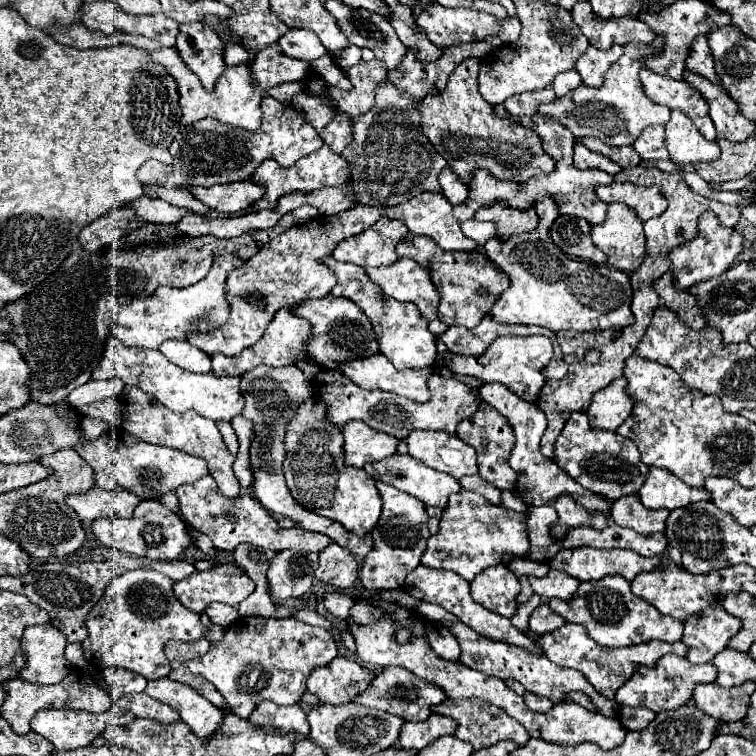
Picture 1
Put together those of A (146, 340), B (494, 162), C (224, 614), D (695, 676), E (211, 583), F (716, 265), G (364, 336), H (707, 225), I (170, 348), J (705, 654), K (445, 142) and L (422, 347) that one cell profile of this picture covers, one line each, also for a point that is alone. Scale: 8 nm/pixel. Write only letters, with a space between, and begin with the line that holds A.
A
B K
C
D
E
F H
G
I
J
L

